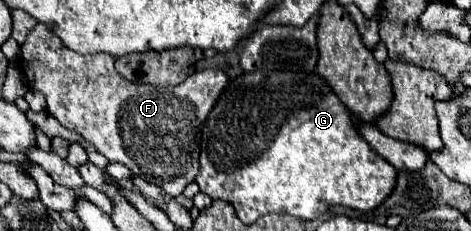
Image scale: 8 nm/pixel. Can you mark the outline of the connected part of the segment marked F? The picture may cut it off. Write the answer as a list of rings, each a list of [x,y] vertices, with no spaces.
[[[38,24],[30,32],[28,40],[22,44],[20,64],[22,64],[28,86],[46,96],[48,114],[52,114],[64,128],[76,130],[102,156],[106,156],[108,162],[124,164],[146,182],[158,184],[172,198],[180,196],[184,186],[194,182],[198,174],[202,124],[210,108],[216,104],[218,96],[222,94],[222,90],[228,86],[228,78],[222,70],[196,72],[176,86],[134,84],[134,82],[124,80],[116,72],[114,58],[110,58],[110,54],[94,54],[94,56],[76,54],[74,50],[66,48],[62,40],[44,24]]]

